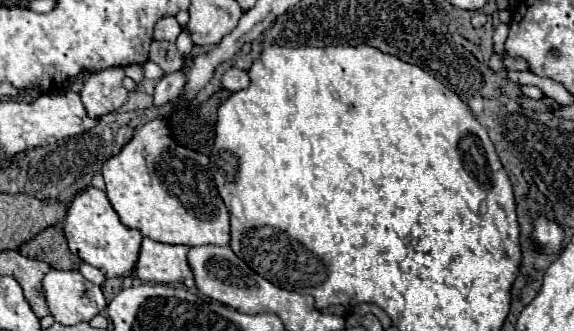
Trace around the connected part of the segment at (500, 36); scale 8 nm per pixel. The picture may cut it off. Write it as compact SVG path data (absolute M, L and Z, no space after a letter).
M499 24L497 28L495 28L495 34L493 34L493 42L495 42L495 52L503 52L505 48L503 48L503 44L505 44L505 40L507 40L507 32L509 32L509 24Z

